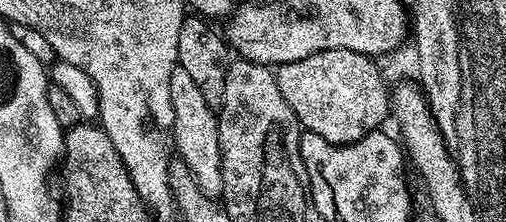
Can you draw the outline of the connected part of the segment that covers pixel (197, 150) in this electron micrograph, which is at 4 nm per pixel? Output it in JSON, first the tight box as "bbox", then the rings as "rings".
{"bbox":[169,69,223,199],"rings":[[[175,69],[169,80],[169,96],[173,104],[173,146],[178,157],[187,165],[189,172],[197,180],[197,188],[207,198],[218,199],[223,192],[223,157],[219,143],[218,113],[205,104],[201,88],[189,77],[189,72]]]}

